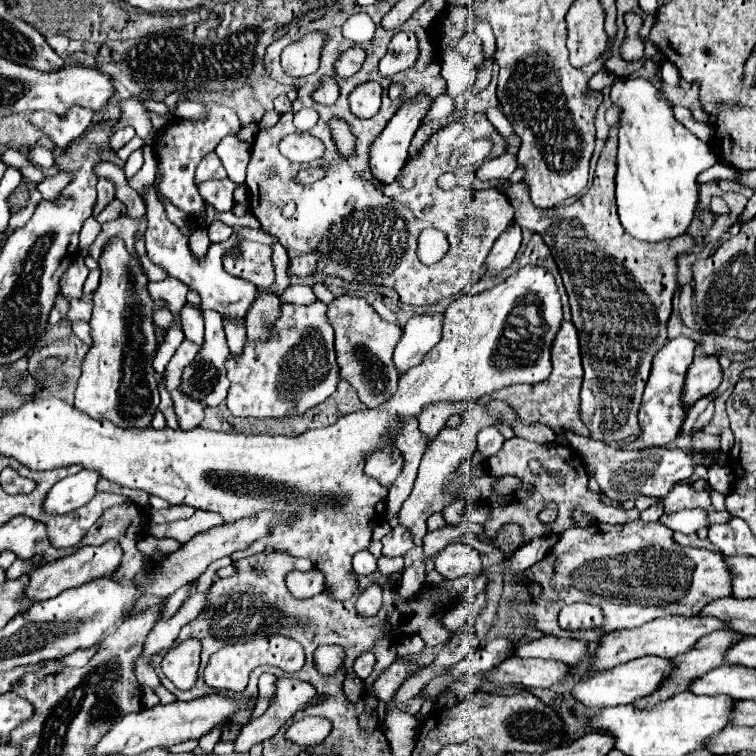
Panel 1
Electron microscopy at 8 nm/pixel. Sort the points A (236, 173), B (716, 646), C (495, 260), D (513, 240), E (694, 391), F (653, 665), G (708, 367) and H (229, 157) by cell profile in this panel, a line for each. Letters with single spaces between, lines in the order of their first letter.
A H
B
C D
E G
F

